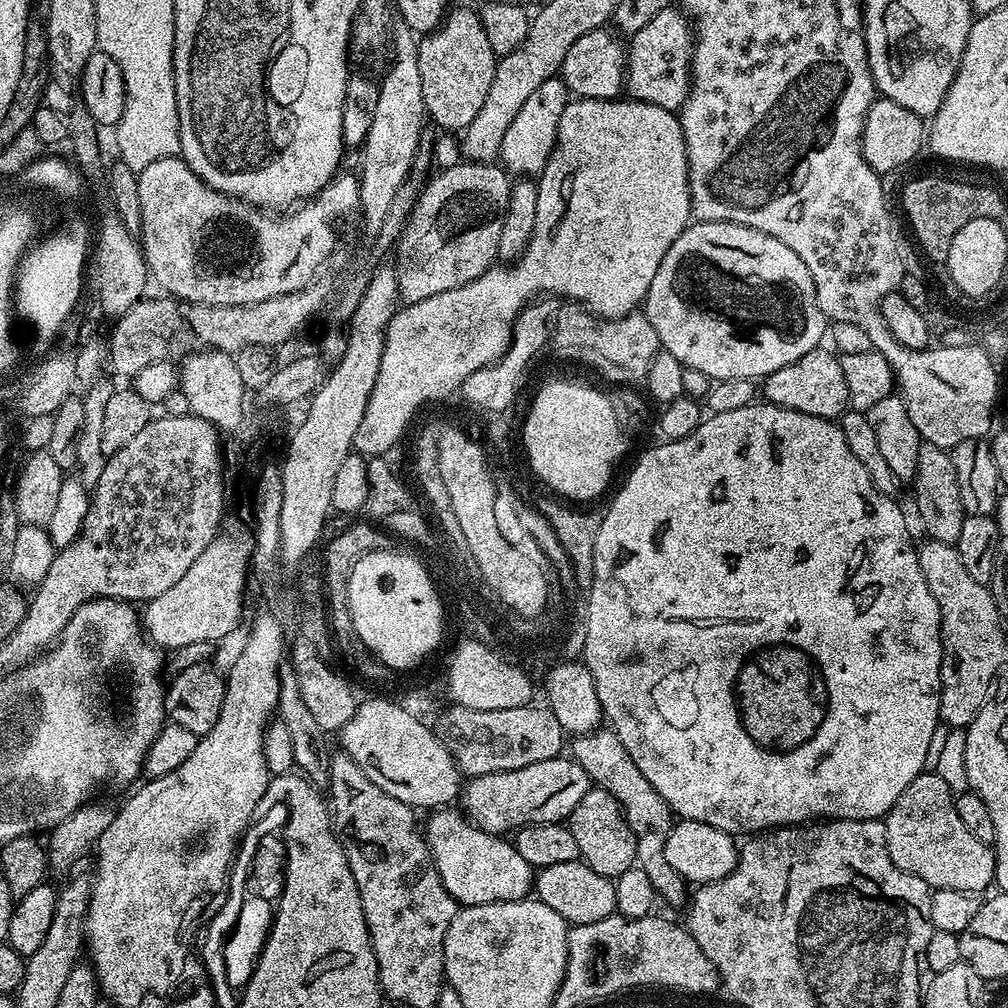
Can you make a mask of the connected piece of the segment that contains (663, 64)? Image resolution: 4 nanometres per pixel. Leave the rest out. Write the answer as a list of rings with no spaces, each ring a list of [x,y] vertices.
[[[669,6],[654,14],[642,30],[631,33],[626,44],[626,92],[631,99],[640,100],[644,104],[662,106],[666,110],[676,112],[684,105],[690,87],[692,71],[692,45],[694,43],[694,28],[689,17],[679,7]]]

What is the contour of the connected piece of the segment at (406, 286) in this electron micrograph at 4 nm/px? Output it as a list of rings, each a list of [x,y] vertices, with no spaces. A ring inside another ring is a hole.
[[[461,162],[441,167],[439,171],[421,187],[404,231],[394,245],[398,294],[405,305],[464,286],[498,260],[498,237],[510,206],[509,173],[496,162]]]

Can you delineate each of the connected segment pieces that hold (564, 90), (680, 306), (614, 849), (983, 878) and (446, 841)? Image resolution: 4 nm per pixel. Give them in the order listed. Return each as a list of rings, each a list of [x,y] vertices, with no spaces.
[[[559,78],[542,82],[542,86],[538,86],[538,90],[530,94],[530,98],[526,98],[522,110],[518,110],[514,122],[510,122],[510,126],[506,129],[506,138],[502,138],[499,159],[509,173],[519,174],[524,178],[539,177],[546,166],[549,154],[556,145],[558,122],[562,118],[562,110],[568,105],[569,99],[568,87]]]
[[[730,222],[689,223],[674,246],[666,250],[642,308],[660,335],[661,349],[674,354],[684,367],[702,370],[713,382],[769,376],[774,370],[782,370],[782,366],[790,366],[802,354],[821,347],[826,336],[826,318],[818,306],[814,278],[810,278],[806,262],[778,238]]]
[[[589,787],[586,798],[574,806],[566,826],[574,834],[574,842],[578,842],[580,859],[598,874],[617,878],[636,864],[636,839],[630,830],[628,819],[614,794],[604,788]]]
[[[921,772],[902,798],[883,817],[886,846],[894,866],[914,874],[935,890],[966,890],[984,894],[993,887],[996,879],[996,854],[989,845],[978,842],[958,818],[956,801],[950,786],[938,778],[936,772]]]
[[[436,810],[429,815],[432,817],[429,818],[428,824],[426,820],[426,839],[438,874],[457,905],[467,906],[525,899],[534,888],[534,869],[530,866],[530,862],[526,862],[526,858],[522,858],[522,854],[518,854],[515,843],[504,836],[483,832],[477,824],[472,823],[459,811],[456,811],[457,813],[448,811],[452,810]]]

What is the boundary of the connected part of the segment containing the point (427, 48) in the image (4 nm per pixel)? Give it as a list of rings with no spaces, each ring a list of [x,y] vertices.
[[[453,7],[439,28],[419,41],[418,74],[422,77],[422,102],[429,121],[445,133],[460,134],[478,118],[486,93],[494,82],[497,55],[486,38],[479,11]]]

